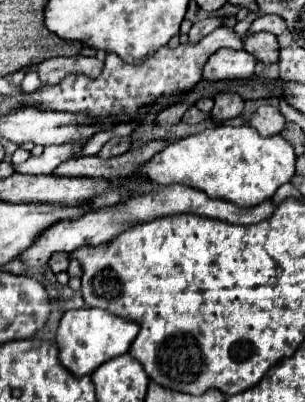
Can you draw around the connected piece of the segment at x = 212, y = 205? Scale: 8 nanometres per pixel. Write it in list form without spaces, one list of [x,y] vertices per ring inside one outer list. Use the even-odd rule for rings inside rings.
[[[176,184],[176,186],[168,186],[168,188],[158,188],[156,192],[150,192],[144,196],[134,196],[120,206],[92,210],[92,212],[84,214],[82,218],[76,218],[76,222],[56,222],[56,226],[52,226],[52,230],[46,230],[44,234],[40,234],[40,238],[36,238],[36,242],[32,242],[32,246],[28,246],[28,250],[24,250],[24,254],[20,254],[18,258],[30,268],[34,268],[34,266],[40,268],[56,252],[72,252],[72,250],[78,250],[80,246],[104,244],[134,224],[148,222],[148,220],[160,218],[160,216],[170,216],[170,214],[192,212],[192,214],[200,214],[200,216],[208,216],[208,218],[218,218],[218,220],[224,220],[230,224],[256,224],[256,222],[262,222],[264,218],[270,218],[274,214],[274,210],[276,210],[276,204],[272,200],[266,200],[252,208],[240,208],[226,200],[208,198],[202,190],[194,190],[194,188]]]

